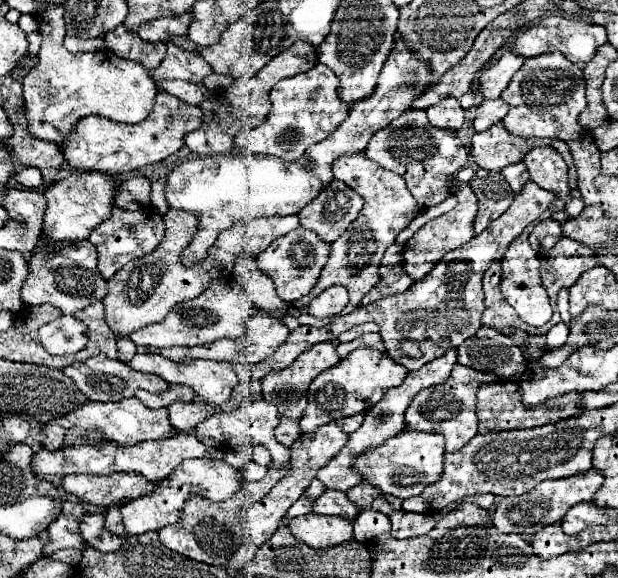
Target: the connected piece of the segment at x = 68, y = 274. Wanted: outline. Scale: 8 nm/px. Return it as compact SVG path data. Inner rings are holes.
M81 240L71 246L63 244L63 250L49 258L45 258L43 254L35 254L35 258L31 258L29 262L29 278L21 288L21 300L27 306L53 304L61 308L63 314L75 314L75 310L103 300L107 294L107 280L99 278L99 270L95 270L95 266L97 250L89 240Z

